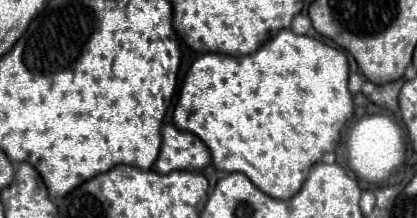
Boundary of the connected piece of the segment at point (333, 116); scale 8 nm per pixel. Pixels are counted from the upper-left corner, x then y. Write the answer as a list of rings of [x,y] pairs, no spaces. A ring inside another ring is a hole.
[[[280,30],[260,50],[248,56],[200,56],[184,78],[174,110],[174,124],[204,140],[218,170],[244,172],[264,194],[290,200],[308,178],[310,166],[320,162],[326,152],[334,152],[340,130],[353,115],[346,54],[322,40],[294,34],[292,30]]]

